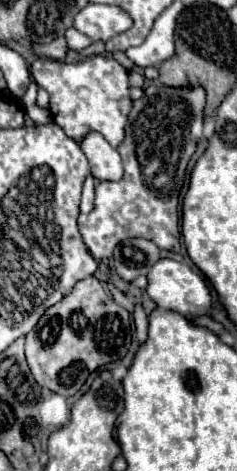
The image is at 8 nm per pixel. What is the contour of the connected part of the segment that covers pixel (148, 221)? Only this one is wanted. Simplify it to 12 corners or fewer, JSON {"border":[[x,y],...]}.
{"border":[[150,82],[118,182],[78,218],[96,260],[146,238],[180,250],[178,194],[206,92]]}

